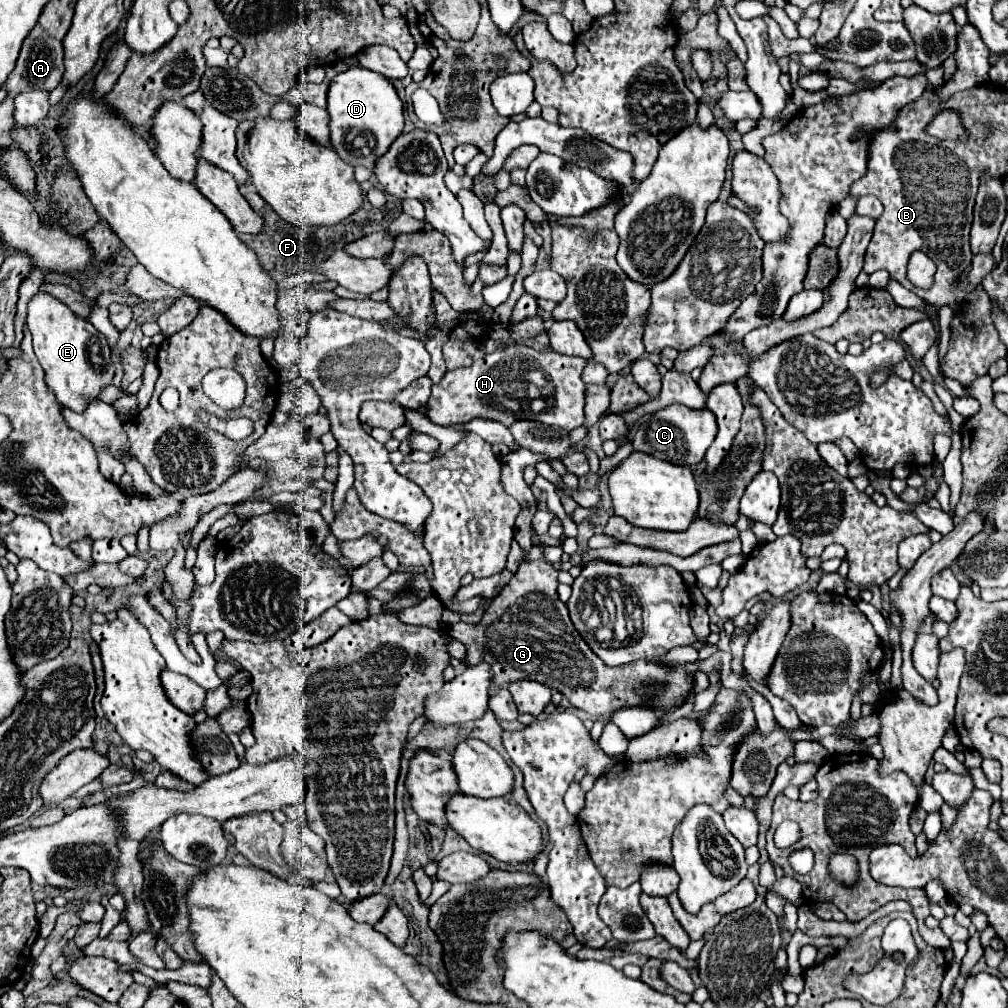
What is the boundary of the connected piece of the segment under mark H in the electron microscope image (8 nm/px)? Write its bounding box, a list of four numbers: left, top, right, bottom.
[426,316,586,432]

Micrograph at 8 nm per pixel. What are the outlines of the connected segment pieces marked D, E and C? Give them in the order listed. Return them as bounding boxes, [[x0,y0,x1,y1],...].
[[328,66,404,168],[26,292,114,412],[630,404,716,468]]

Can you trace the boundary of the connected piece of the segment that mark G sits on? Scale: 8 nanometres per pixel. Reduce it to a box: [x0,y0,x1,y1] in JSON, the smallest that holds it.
[448,560,690,716]

